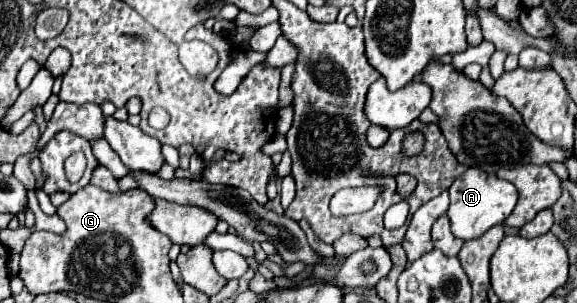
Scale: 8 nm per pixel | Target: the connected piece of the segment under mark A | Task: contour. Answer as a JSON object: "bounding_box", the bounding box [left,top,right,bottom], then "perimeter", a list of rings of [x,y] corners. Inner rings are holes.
{"bounding_box":[447,167,517,241],"perimeter":[[[469,167],[463,175],[459,175],[451,185],[449,195],[451,195],[451,205],[447,217],[451,221],[451,231],[455,237],[463,241],[475,239],[485,231],[489,231],[493,225],[503,223],[517,203],[517,189],[513,183],[503,181],[497,175],[489,175],[477,167]]]}

